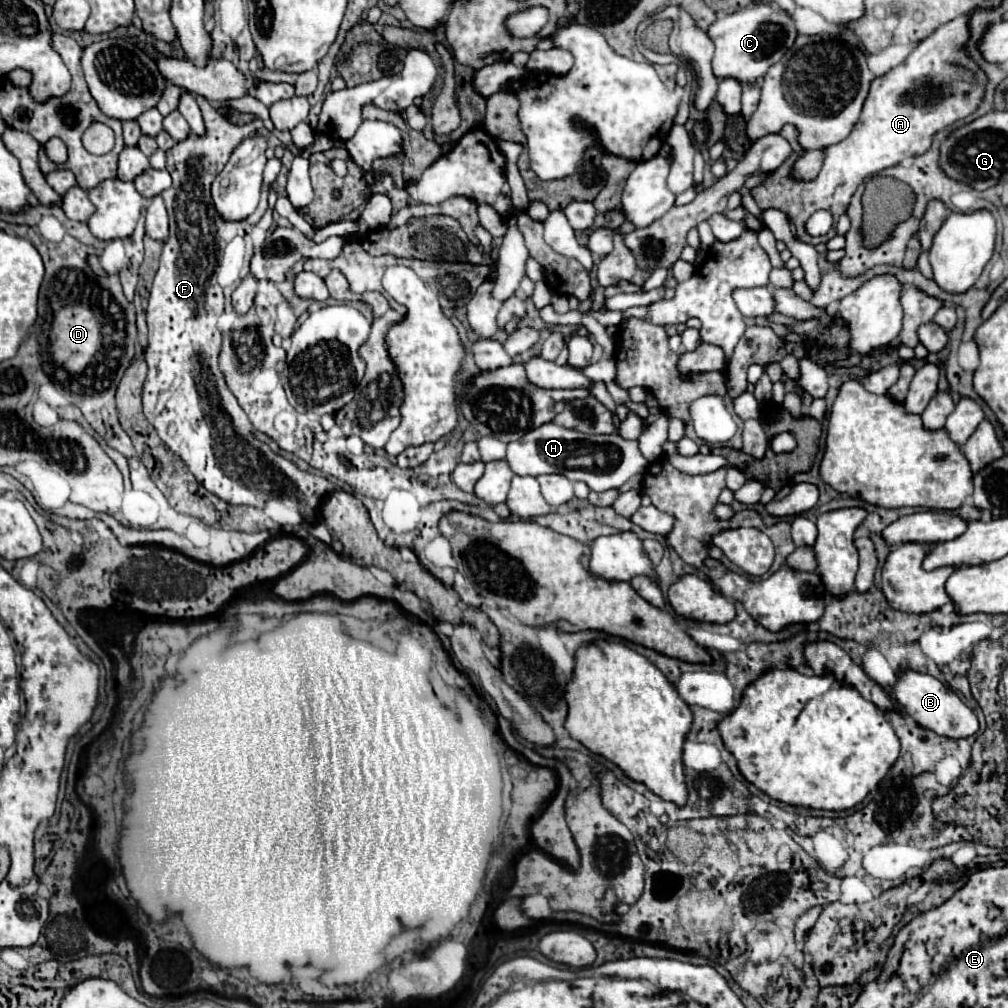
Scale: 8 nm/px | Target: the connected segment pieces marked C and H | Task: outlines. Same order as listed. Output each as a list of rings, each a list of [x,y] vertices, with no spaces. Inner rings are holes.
[[[755,4],[755,6],[741,8],[733,14],[719,16],[709,26],[707,34],[715,46],[713,74],[719,80],[733,78],[743,86],[759,82],[767,74],[769,66],[777,64],[797,38],[793,20],[783,12],[781,14],[775,12],[769,4]]]
[[[547,422],[535,430],[529,430],[521,440],[507,446],[507,462],[519,476],[541,476],[541,474],[563,474],[569,480],[585,482],[593,492],[605,492],[619,488],[625,480],[635,474],[645,474],[649,462],[639,452],[637,442],[613,434],[581,434],[575,430],[561,428]]]

